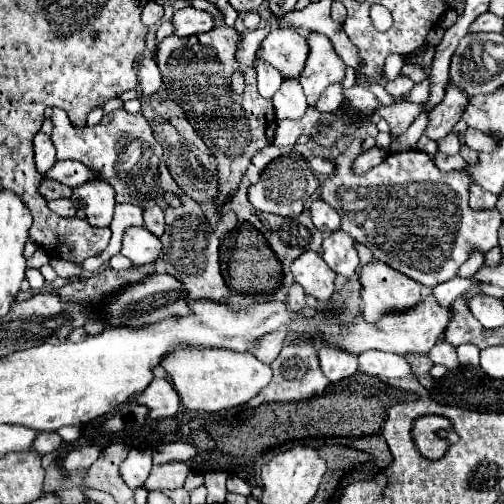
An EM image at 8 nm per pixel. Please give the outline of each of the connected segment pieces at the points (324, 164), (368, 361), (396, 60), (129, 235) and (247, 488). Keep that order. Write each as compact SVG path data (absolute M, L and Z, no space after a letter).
M315 157L315 159L311 159L311 169L313 169L315 175L319 175L319 177L327 177L327 175L331 175L331 173L335 171L335 165L333 165L331 161L327 161L327 159Z
M367 351L359 357L359 369L367 375L379 377L407 377L413 373L411 363L407 357L395 353L381 353L381 351Z
M389 55L385 59L385 77L395 79L397 73L401 71L401 67L403 67L403 57L401 55Z
M133 227L125 231L121 253L133 261L133 265L145 265L157 261L161 255L161 241L145 227Z
M229 475L226 487L230 493L241 494L246 497L251 496L252 486L237 475Z

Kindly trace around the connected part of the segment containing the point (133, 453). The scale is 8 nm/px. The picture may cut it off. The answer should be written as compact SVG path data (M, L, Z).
M131 449L127 459L121 463L121 475L131 489L141 487L149 477L149 459L149 449Z

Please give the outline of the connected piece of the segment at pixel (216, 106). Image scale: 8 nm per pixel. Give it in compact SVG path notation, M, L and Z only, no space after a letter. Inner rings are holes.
M219 25L201 35L169 35L157 45L157 65L161 69L169 97L185 111L189 123L195 125L195 131L217 161L217 211L223 211L227 201L237 191L237 185L245 175L251 157L259 149L273 143L277 123L273 101L257 93L255 69L243 69L241 63L235 61L239 43L241 33L235 27ZM239 69L245 77L243 93L235 93L231 85L231 77Z

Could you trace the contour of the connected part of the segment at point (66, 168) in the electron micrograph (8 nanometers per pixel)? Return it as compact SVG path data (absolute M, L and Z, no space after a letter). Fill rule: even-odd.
M57 161L53 169L45 173L45 177L55 179L67 187L77 187L77 185L97 179L99 173L95 173L95 169L85 169L85 165L81 165L79 161Z

